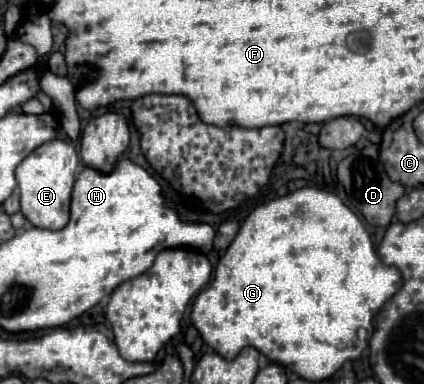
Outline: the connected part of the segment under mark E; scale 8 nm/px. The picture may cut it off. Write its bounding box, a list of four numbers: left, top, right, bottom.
[16,140,80,230]

